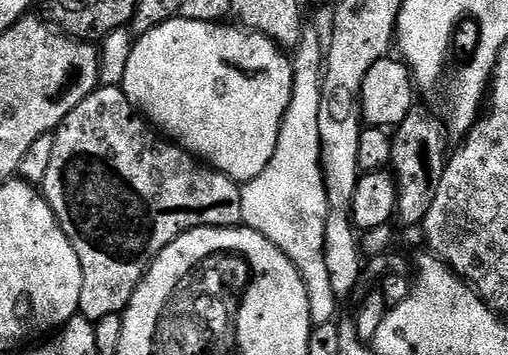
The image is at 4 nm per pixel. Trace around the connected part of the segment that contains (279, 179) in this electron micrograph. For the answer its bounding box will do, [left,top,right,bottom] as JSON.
[241,26,337,324]

